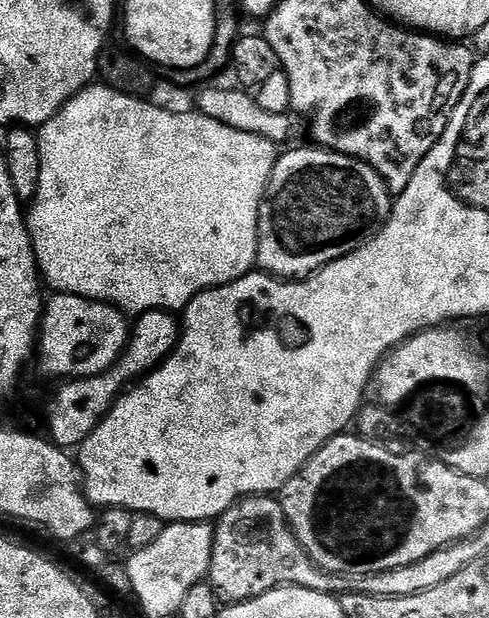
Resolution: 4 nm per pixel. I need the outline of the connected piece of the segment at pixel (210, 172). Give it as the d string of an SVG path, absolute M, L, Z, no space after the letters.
M91 83L80 90L48 124L37 130L37 134L40 143L40 183L28 209L28 224L38 260L38 272L49 288L51 285L51 290L86 297L89 301L104 301L118 306L127 315L151 313L153 309L182 311L204 290L239 281L257 266L258 212L276 160L276 146L268 139L250 135L248 131L238 131L236 127L228 127L197 111L173 113L170 109L161 109L150 99L121 93L105 83Z

